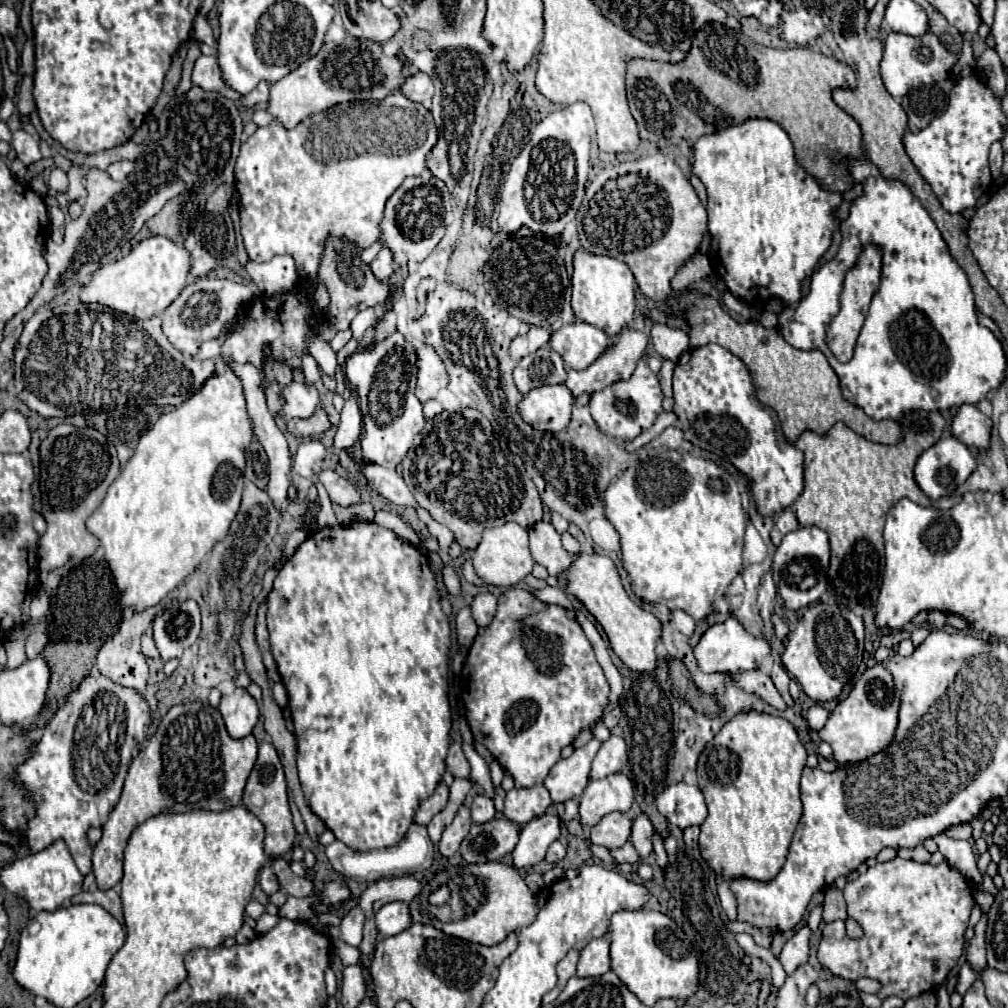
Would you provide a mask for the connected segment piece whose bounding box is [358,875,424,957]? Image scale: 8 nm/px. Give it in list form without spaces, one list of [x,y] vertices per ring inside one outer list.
[[[404,875],[404,877],[380,879],[360,895],[358,905],[366,913],[366,925],[364,925],[364,939],[358,949],[364,957],[372,957],[374,953],[374,943],[378,935],[378,929],[376,929],[378,909],[390,901],[410,903],[422,889],[424,889],[424,881],[416,879],[414,875]]]

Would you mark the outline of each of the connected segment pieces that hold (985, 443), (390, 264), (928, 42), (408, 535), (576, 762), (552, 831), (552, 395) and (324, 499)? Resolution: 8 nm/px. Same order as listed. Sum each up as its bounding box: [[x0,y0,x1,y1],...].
[[952,405,990,451],[372,247,394,281],[880,33,961,99],[374,509,420,545],[544,738,601,803],[512,813,560,869],[518,385,574,431],[316,481,338,527]]

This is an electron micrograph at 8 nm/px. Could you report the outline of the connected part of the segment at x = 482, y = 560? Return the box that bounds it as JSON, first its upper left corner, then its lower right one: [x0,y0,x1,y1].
[472,523,534,587]

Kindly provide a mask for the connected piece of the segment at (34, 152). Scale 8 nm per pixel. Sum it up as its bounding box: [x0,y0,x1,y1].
[12,129,42,165]

